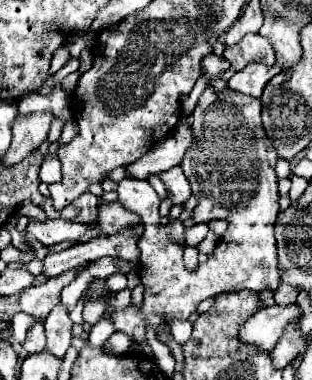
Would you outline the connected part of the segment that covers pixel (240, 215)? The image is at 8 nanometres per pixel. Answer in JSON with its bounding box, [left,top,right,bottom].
[112,86,281,344]

